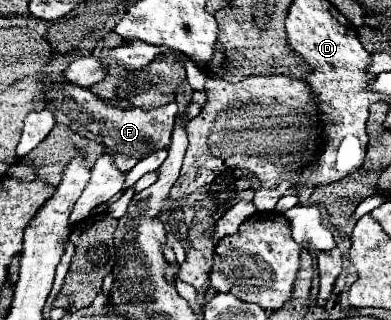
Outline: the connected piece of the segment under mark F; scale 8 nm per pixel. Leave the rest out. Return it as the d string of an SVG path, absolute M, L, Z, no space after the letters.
M48 84L44 88L44 96L50 98L48 104L56 108L58 124L66 124L76 134L108 148L116 156L114 162L122 172L130 172L142 158L170 146L176 112L178 112L176 102L160 106L156 110L120 110L116 106L106 104L104 100L100 100L100 96L76 84Z

